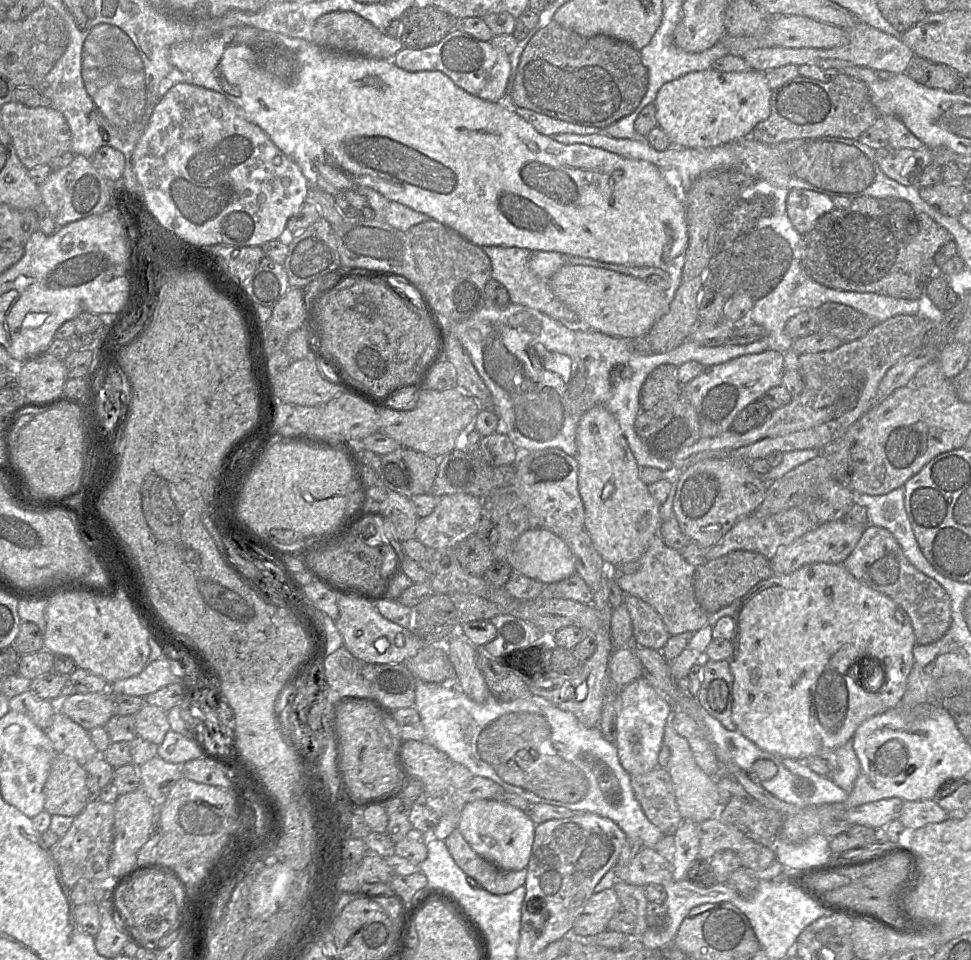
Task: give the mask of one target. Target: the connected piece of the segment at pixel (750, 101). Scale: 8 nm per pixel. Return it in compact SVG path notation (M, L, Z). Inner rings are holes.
M715 69L695 71L687 73L675 80L669 81L662 85L659 89L656 99L656 119L659 127L661 127L670 138L672 147L687 147L687 148L707 148L718 147L723 144L731 144L742 138L751 135L754 127L761 121L766 120L770 115L770 97L772 90L770 89L764 72L749 69L743 72L722 72Z

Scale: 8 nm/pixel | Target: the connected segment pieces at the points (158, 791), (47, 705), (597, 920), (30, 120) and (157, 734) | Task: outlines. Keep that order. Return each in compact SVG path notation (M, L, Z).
M154 755L138 767L141 788L158 810L172 786L182 777L182 765L166 762Z
M29 691L9 699L10 710L29 717L40 729L47 729L57 712L57 704L37 697Z
M612 888L593 893L574 922L572 936L588 938L606 930L609 920L621 907Z
M15 100L1 106L2 127L12 139L16 153L27 169L47 165L58 155L71 150L71 131L64 115L51 106L28 107Z
M146 704L133 717L136 736L154 746L162 743L166 733L170 730L167 712L159 707Z

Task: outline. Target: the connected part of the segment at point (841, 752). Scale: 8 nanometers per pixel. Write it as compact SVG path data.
M852 738L843 746L819 756L831 764L830 779L848 794L851 793L860 774L860 763L853 748Z

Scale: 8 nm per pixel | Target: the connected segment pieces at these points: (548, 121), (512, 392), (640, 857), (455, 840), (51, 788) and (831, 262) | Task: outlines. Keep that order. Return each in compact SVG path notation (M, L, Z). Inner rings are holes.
M516 107L514 111L531 124L537 132L543 135L550 136L559 133L576 133L583 135L601 134L603 129L587 125L578 125L526 108Z
M487 298L484 307L474 315L460 322L448 322L448 326L448 336L454 336L461 342L489 389L493 410L501 419L501 431L520 451L520 456L525 451L558 448L576 458L576 431L581 417L597 405L605 407L619 423L640 468L657 468L671 479L668 497L660 506L661 523L674 517L673 499L680 471L675 471L672 461L652 455L645 440L635 432L635 420L642 410L639 395L646 377L662 364L679 367L685 362L696 361L710 367L768 349L765 338L745 345L716 347L686 340L666 353L641 354L635 349L635 339L607 336L586 327L571 330L533 308L514 303L495 306ZM537 344L543 345L550 354L559 353L570 359L571 371L567 381L544 367L543 359L537 356Z
M641 848L634 859L625 866L615 866L617 880L645 887L655 883L663 885L673 880L673 864L651 848Z
M458 828L444 842L457 866L489 893L503 895L525 884L526 868L511 871L496 867L469 846Z
M56 754L44 785L44 796L44 810L51 816L77 816L90 801L83 765L63 754Z
M861 196L853 199L849 208L834 208L823 215L804 236L801 267L804 276L828 288L918 300L936 273L936 252L950 240L952 235L948 230L906 200Z

